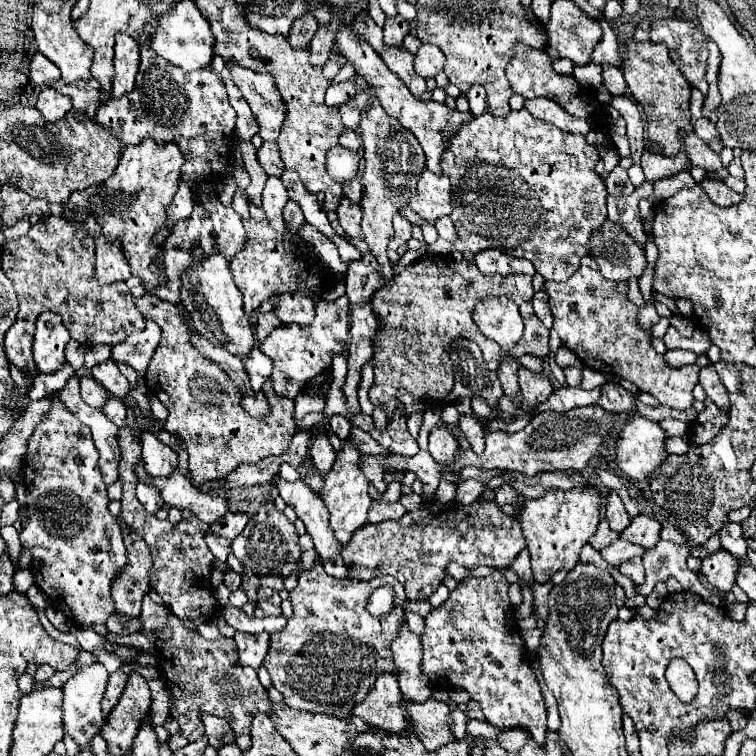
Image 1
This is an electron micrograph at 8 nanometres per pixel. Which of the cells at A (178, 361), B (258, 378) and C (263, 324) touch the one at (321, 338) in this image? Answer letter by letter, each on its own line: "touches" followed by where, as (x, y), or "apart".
A: touches (279, 394)
B: touches (267, 357)
C: touches (270, 332)

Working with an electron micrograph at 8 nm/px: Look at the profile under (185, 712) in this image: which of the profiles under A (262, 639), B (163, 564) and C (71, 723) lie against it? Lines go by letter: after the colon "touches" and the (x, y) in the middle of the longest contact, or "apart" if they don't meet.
A: touches (238, 657)
B: touches (182, 621)
C: apart

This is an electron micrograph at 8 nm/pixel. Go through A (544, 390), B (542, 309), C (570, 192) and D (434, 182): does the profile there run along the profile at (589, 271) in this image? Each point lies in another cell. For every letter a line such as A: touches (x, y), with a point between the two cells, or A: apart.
A: apart
B: touches (549, 307)
C: touches (572, 275)
D: apart

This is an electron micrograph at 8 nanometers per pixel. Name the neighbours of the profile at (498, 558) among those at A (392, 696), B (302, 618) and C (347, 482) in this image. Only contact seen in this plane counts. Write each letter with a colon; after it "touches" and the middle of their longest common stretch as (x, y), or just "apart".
A: apart
B: touches (380, 575)
C: touches (353, 535)

